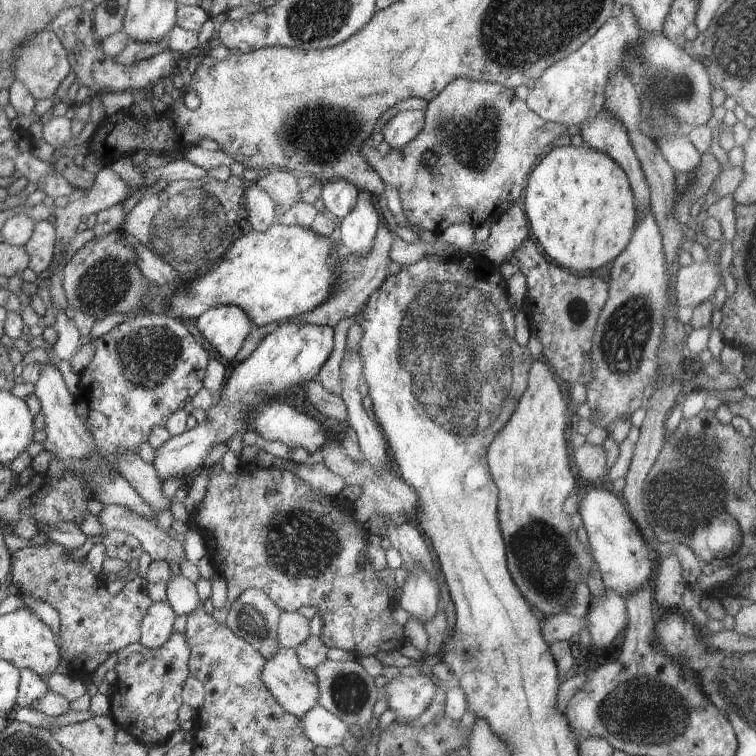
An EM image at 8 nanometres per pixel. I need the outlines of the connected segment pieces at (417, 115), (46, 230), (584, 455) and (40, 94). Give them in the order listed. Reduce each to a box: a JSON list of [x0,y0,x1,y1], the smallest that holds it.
[[382,110,426,150],[26,220,56,273],[573,443,608,484],[12,29,70,99]]

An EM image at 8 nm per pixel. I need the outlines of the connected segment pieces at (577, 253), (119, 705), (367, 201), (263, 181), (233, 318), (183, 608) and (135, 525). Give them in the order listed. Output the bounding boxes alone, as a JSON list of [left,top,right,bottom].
[[524,145,638,273],[110,633,190,745],[336,192,380,257],[256,168,301,210],[195,305,255,361],[167,574,201,615],[98,504,186,564]]

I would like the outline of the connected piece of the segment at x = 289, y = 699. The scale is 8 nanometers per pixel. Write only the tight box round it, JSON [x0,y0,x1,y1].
[262,647,320,719]

